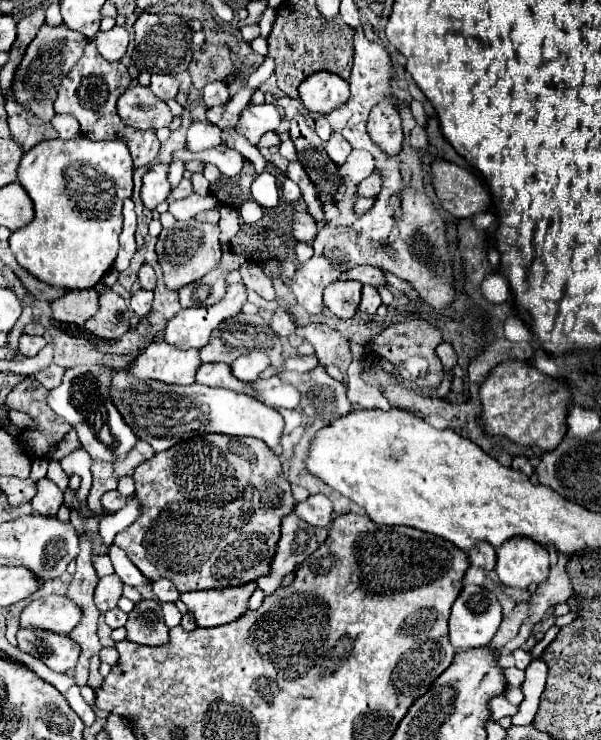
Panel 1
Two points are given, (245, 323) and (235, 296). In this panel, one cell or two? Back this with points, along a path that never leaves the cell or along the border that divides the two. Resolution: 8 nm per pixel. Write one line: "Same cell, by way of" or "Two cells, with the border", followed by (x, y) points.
Two cells, with the border (199, 349), (208, 344), (216, 326), (219, 326), (224, 320), (238, 315), (241, 311)

